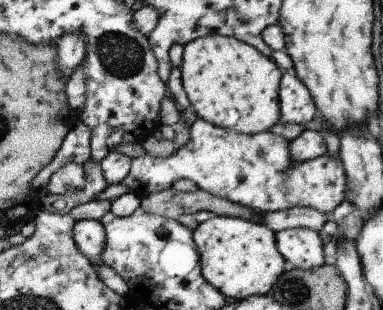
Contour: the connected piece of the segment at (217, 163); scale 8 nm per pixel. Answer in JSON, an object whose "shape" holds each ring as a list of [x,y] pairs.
{"shape":[[[198,119],[189,128],[189,141],[167,158],[144,155],[131,162],[130,172],[120,183],[126,184],[128,193],[134,193],[141,199],[152,193],[168,191],[180,179],[190,179],[200,189],[214,196],[244,205],[255,212],[285,211],[294,207],[308,207],[330,216],[339,204],[347,198],[347,175],[340,158],[328,154],[297,163],[291,159],[289,140],[270,131],[249,135],[233,129],[222,128]]]}

